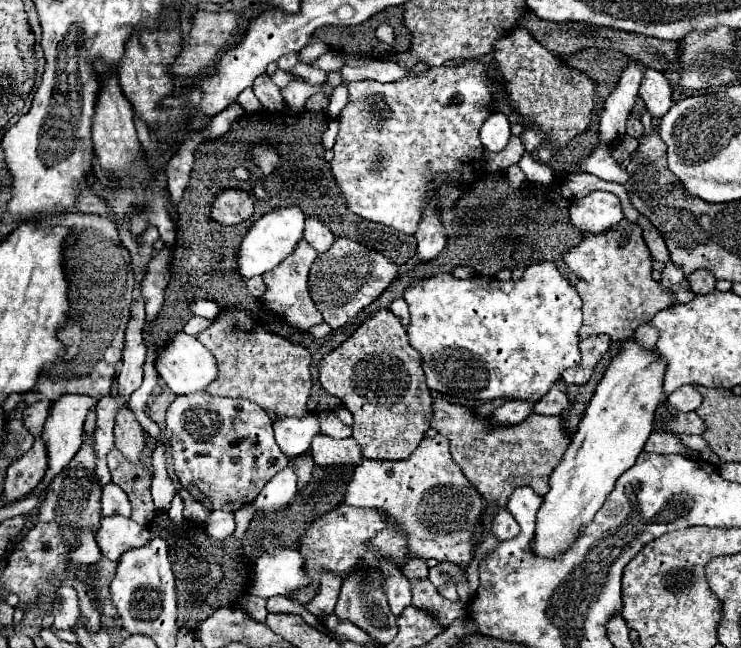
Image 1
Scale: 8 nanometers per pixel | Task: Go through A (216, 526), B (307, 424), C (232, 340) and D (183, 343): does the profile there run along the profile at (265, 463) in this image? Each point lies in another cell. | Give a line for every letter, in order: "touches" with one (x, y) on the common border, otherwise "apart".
A: touches (222, 510)
B: touches (276, 442)
C: touches (241, 398)
D: touches (191, 392)

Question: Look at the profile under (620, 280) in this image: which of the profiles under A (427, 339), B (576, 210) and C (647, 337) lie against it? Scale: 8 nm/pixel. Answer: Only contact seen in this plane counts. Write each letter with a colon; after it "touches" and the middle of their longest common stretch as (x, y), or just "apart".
A: touches (581, 312)
B: touches (604, 230)
C: touches (640, 325)

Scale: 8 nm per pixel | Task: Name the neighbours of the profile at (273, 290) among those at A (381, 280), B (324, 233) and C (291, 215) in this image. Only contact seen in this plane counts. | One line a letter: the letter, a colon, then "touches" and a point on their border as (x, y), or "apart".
A: touches (309, 291)
B: touches (311, 245)
C: touches (282, 260)

